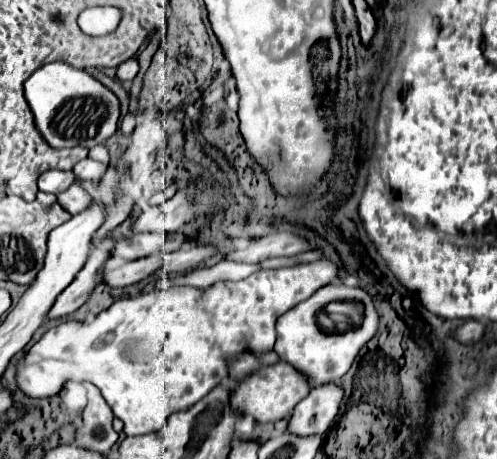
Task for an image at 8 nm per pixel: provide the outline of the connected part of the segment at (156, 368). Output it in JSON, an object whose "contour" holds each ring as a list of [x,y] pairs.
{"contour":[[[314,261],[258,273],[260,275],[250,275],[236,283],[216,283],[204,291],[196,287],[170,287],[166,291],[154,289],[138,297],[114,301],[92,323],[70,319],[60,327],[46,331],[42,339],[36,341],[18,361],[16,385],[26,397],[42,399],[56,395],[68,381],[90,381],[102,391],[102,397],[114,411],[114,417],[124,423],[122,431],[128,437],[156,433],[166,425],[168,415],[192,407],[228,377],[226,361],[230,357],[244,351],[270,351],[276,341],[276,319],[300,301],[308,299],[316,289],[336,279],[338,269],[330,261]]]}

